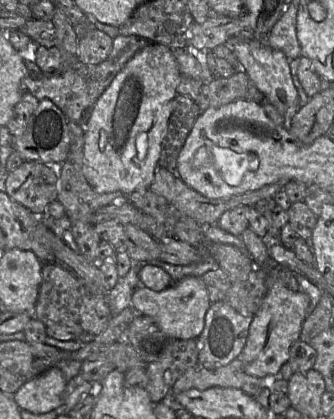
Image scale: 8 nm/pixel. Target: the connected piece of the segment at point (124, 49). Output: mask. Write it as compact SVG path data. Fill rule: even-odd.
M119 35L113 38L112 49L102 63L98 65L84 65L80 63L77 70L66 70L52 76L43 74L35 62L24 60L27 73L22 80L22 85L25 87L25 91L30 92L39 101L44 99L51 100L61 109L68 122L75 121L80 124L85 109L95 104L114 76L148 43L150 42L139 36Z

